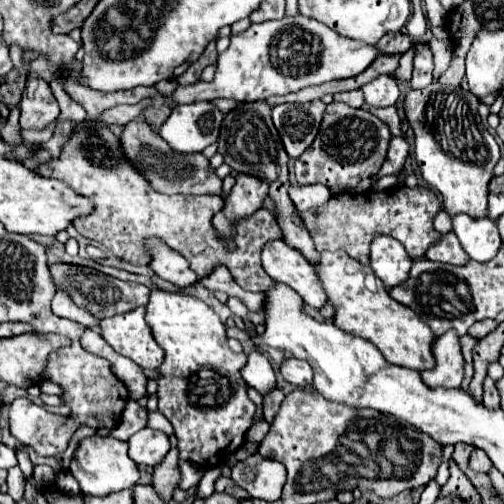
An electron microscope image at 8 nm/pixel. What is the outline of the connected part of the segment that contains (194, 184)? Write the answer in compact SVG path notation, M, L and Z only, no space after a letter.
M134 119L128 125L124 125L122 135L120 135L120 147L124 151L124 157L154 185L154 191L164 193L164 195L176 195L176 193L186 193L186 195L208 195L208 193L218 193L222 195L222 179L216 177L216 173L210 169L208 159L202 153L192 153L192 155L182 155L176 153L172 155L172 149L166 145L166 141L158 139L158 133L146 125L142 119Z

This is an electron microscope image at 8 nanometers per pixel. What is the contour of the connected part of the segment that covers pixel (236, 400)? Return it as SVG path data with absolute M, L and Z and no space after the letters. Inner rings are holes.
M150 291L150 301L146 305L146 323L152 329L156 343L164 349L164 363L158 367L164 379L158 379L158 401L160 413L172 423L174 433L178 437L180 459L192 461L198 467L214 467L226 461L230 455L238 451L244 443L244 435L252 425L256 415L256 405L246 393L246 383L240 377L240 369L246 365L244 353L232 353L226 345L226 327L220 317L196 295L184 291Z

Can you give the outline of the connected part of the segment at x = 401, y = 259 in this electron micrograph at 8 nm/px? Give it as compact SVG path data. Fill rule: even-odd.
M380 235L370 243L370 267L374 269L376 277L380 277L382 283L390 289L408 279L412 259L394 237Z

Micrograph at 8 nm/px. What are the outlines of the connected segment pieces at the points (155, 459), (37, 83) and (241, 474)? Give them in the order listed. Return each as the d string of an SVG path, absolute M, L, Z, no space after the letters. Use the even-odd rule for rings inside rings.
M146 427L146 429L140 429L138 433L134 433L128 439L128 445L130 445L130 457L138 465L148 465L148 467L158 465L170 449L168 435L164 431L152 429L152 427Z
M28 73L20 111L22 129L44 129L58 119L58 101L54 99L48 83L34 73Z
M254 453L232 467L232 481L246 489L252 497L276 501L286 481L286 467L274 459L264 459Z

